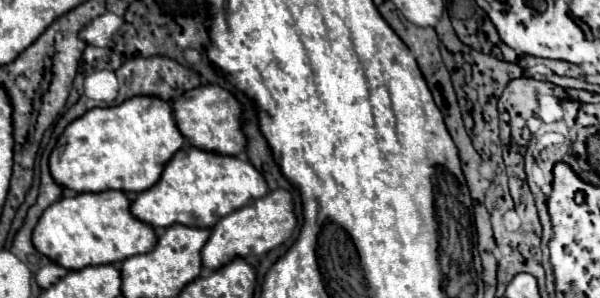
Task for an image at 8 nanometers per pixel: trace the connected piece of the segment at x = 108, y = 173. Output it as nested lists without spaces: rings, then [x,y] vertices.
[[[138,96],[122,102],[114,108],[92,108],[82,118],[74,120],[58,138],[56,148],[50,154],[50,172],[54,180],[76,192],[104,192],[104,190],[124,190],[124,192],[144,192],[162,176],[162,166],[170,162],[170,154],[176,154],[186,138],[176,126],[172,104],[162,98]]]

